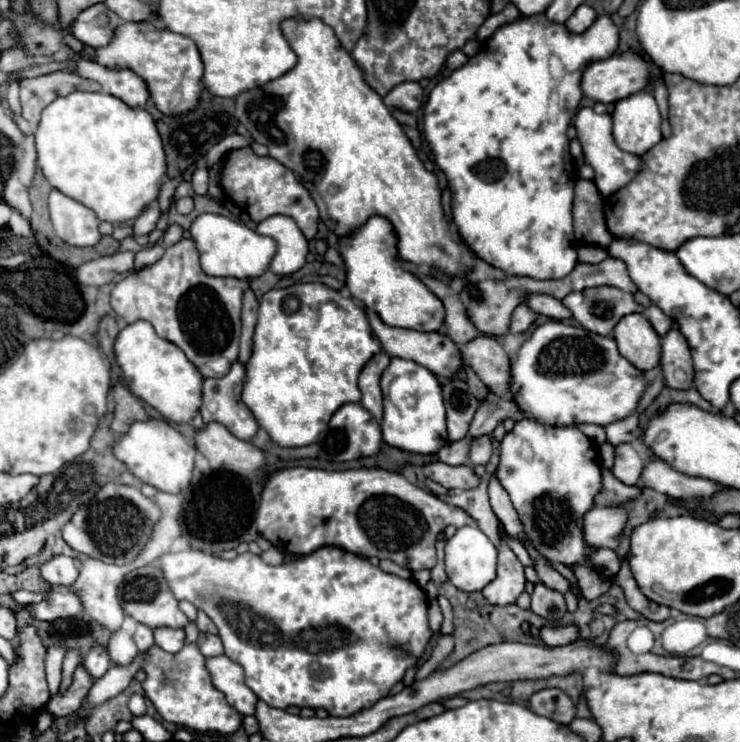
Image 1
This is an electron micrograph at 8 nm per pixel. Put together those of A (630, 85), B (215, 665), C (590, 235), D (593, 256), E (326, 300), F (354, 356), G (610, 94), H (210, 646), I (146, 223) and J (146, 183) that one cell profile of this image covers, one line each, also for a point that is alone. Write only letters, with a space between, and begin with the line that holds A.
A G
B
C
D
E F
H
I
J

